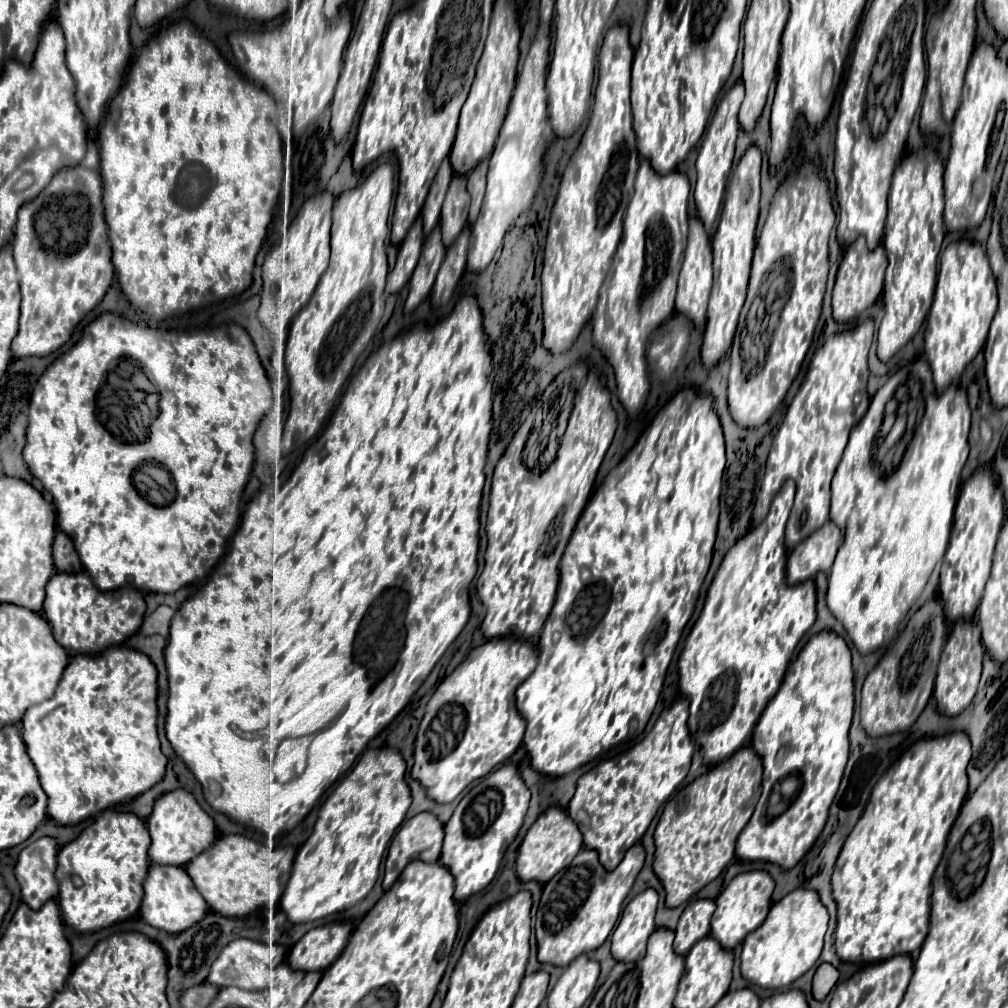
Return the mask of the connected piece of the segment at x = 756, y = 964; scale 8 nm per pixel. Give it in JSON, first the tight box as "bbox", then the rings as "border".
{"bbox":[741,888,829,988],"border":[[[795,888],[793,892],[783,896],[769,908],[769,916],[765,918],[761,928],[755,928],[743,940],[741,952],[743,978],[763,988],[789,986],[817,962],[823,948],[827,922],[829,922],[827,908],[821,904],[819,894],[815,890]]]}

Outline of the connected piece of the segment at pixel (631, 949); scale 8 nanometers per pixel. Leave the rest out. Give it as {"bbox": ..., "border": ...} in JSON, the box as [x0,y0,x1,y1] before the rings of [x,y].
{"bbox":[611,888,657,962],"border":[[[645,888],[623,910],[619,924],[611,936],[611,954],[621,962],[635,962],[645,956],[645,944],[655,930],[657,892]]]}

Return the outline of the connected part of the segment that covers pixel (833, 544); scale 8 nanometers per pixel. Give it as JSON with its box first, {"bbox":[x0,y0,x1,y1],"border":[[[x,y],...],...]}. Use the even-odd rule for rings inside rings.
{"bbox":[787,520,841,584],"border":[[[831,520],[807,536],[789,552],[787,582],[797,584],[813,578],[817,572],[827,572],[839,548],[841,530]]]}

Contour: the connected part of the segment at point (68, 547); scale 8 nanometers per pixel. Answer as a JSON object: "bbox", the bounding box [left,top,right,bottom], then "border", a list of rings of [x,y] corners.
{"bbox":[53,530,83,572],"border":[[[57,530],[53,542],[53,560],[59,572],[79,572],[83,568],[73,540],[69,540],[69,536],[65,536],[65,532],[61,530]]]}

